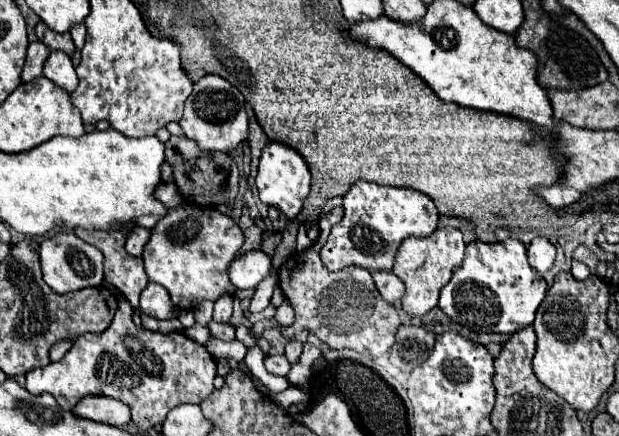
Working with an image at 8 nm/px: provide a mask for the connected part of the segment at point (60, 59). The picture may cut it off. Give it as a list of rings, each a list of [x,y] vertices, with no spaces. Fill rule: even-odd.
[[[51,52],[49,54],[45,68],[43,68],[43,76],[53,80],[57,86],[61,86],[67,92],[73,92],[77,86],[75,68],[71,64],[71,58],[65,52]]]

